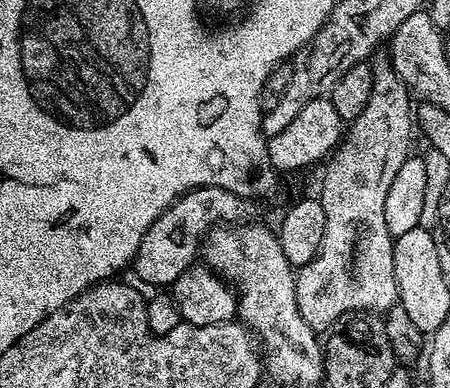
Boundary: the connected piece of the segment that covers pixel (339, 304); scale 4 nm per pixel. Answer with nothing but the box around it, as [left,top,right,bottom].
[296,56,414,332]

